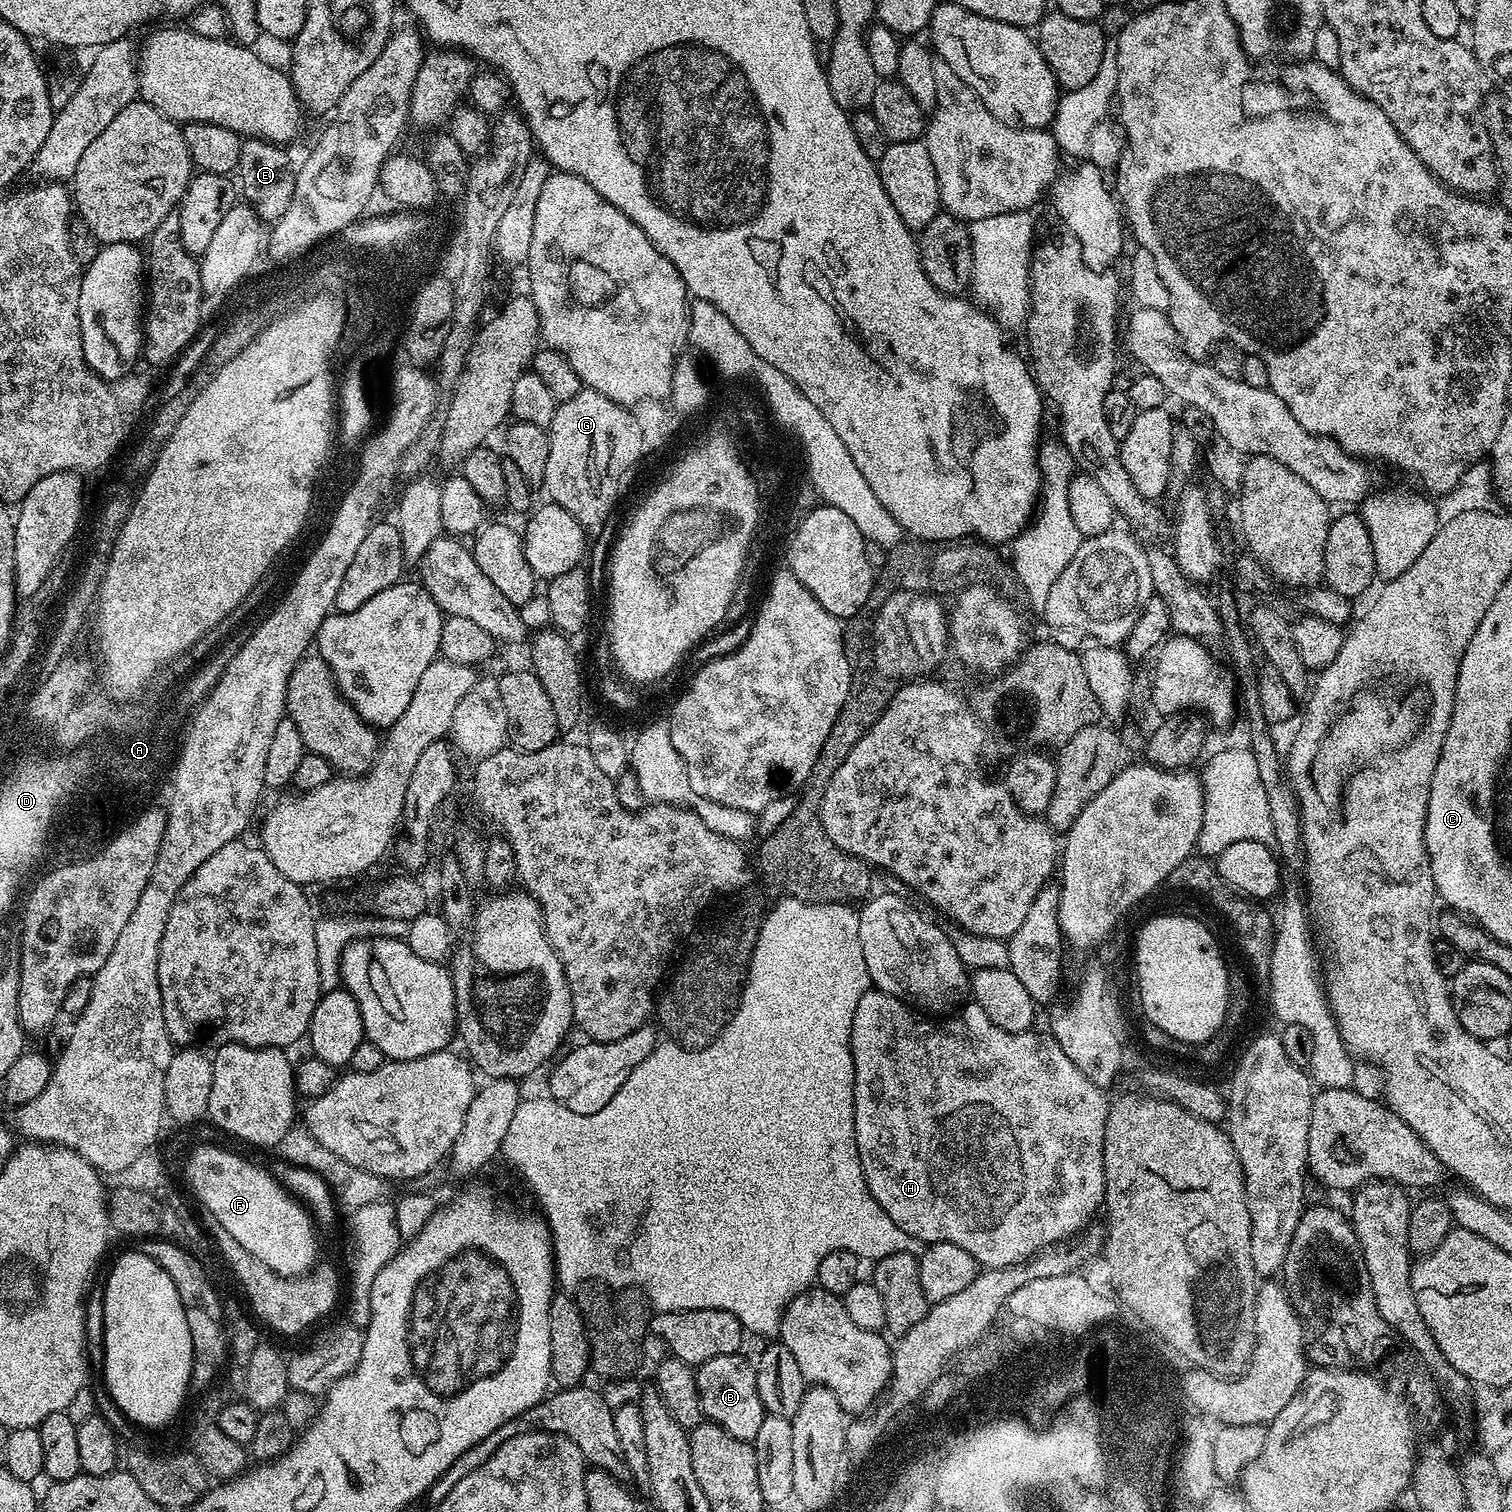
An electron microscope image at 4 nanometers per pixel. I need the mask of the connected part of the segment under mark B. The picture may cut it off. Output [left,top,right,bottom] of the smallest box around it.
[696,1354,766,1441]

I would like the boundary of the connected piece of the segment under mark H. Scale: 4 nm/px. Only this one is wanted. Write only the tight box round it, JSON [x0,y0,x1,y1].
[850,990,1110,1269]

